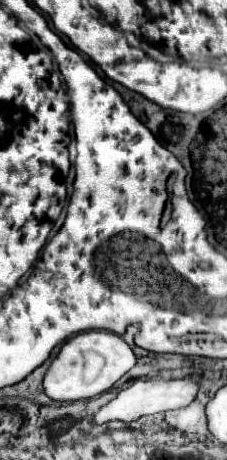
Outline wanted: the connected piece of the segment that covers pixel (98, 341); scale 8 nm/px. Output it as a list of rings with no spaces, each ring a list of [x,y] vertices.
[[[106,330],[80,332],[62,344],[58,356],[44,374],[42,386],[46,396],[56,402],[86,400],[110,390],[134,364],[136,356],[132,348],[118,334]]]

